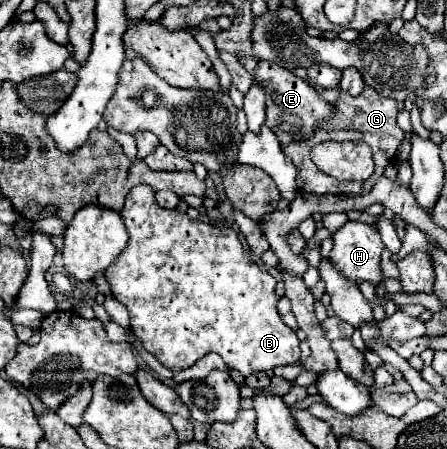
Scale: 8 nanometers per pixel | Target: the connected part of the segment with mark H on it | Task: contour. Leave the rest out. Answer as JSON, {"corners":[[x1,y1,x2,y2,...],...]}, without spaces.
{"corners":[[349,221,345,223,335,235,333,235,335,247,331,251,331,261,335,265,335,269,349,281,353,281,353,285,359,285,361,281,371,283,373,287,377,287,383,281,383,273,381,273,381,253,385,249,377,229,373,225,367,223,359,223,359,221]]}

